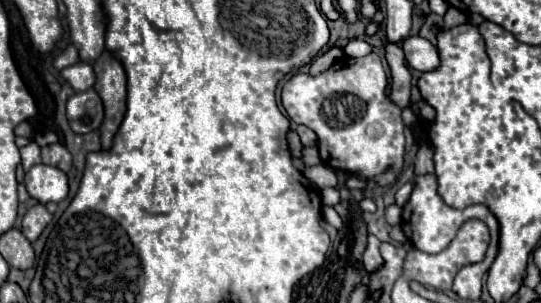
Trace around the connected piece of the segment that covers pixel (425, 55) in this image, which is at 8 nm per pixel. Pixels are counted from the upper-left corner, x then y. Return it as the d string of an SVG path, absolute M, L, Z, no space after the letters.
M409 36L401 42L401 46L403 46L409 68L417 72L427 72L439 66L439 54L429 40L421 36Z

